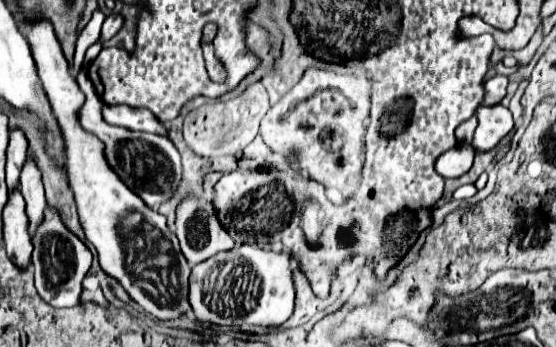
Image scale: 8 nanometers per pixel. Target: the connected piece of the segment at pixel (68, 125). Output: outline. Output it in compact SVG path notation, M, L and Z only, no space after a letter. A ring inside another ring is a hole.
M37 18L31 22L25 20L25 24L27 28L23 34L31 46L31 54L37 66L37 76L43 84L43 90L51 104L51 112L55 114L63 136L65 172L67 172L69 188L75 196L79 222L85 232L85 238L97 250L101 268L109 276L117 278L123 284L123 288L129 292L129 296L153 318L169 320L179 314L185 314L191 308L187 302L191 268L179 250L177 236L169 232L165 216L147 208L145 202L135 192L131 192L121 182L121 178L111 170L111 166L105 162L107 158L103 154L103 142L99 142L99 138L95 138L93 134L87 134L79 126L79 106L83 106L83 92L79 90L75 78L69 74L69 66L63 56L61 44L55 36L53 24L45 18ZM129 212L141 214L145 222L143 228L153 228L153 236L149 236L147 230L137 230L141 228L139 224L137 226L133 222L127 224L123 218L129 216ZM143 236L147 236L149 240L141 240ZM157 236L167 238L169 246L167 248L157 246L157 240L153 240Z

